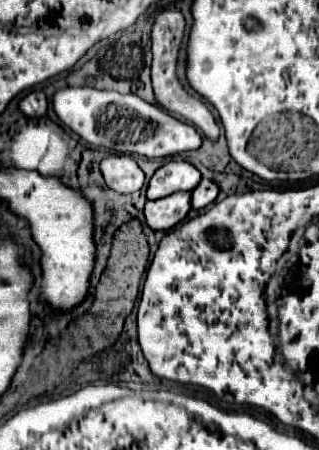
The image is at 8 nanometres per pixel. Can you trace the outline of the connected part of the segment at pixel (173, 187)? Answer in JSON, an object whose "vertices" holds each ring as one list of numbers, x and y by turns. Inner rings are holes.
{"vertices":[[183,160,167,162,153,174,147,188,147,198,157,200,179,190,191,192,199,184,199,180,201,180,201,172,193,164]]}

